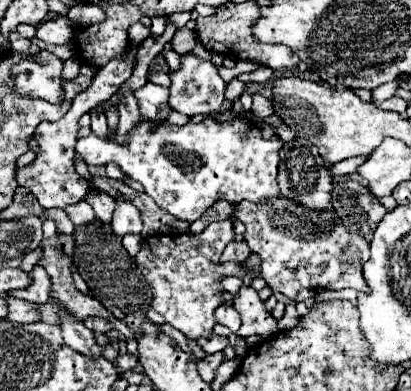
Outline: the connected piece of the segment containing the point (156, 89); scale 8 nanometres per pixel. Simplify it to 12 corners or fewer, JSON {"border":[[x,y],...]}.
{"border":[[147,82],[135,90],[141,116],[155,118],[169,88]]}

